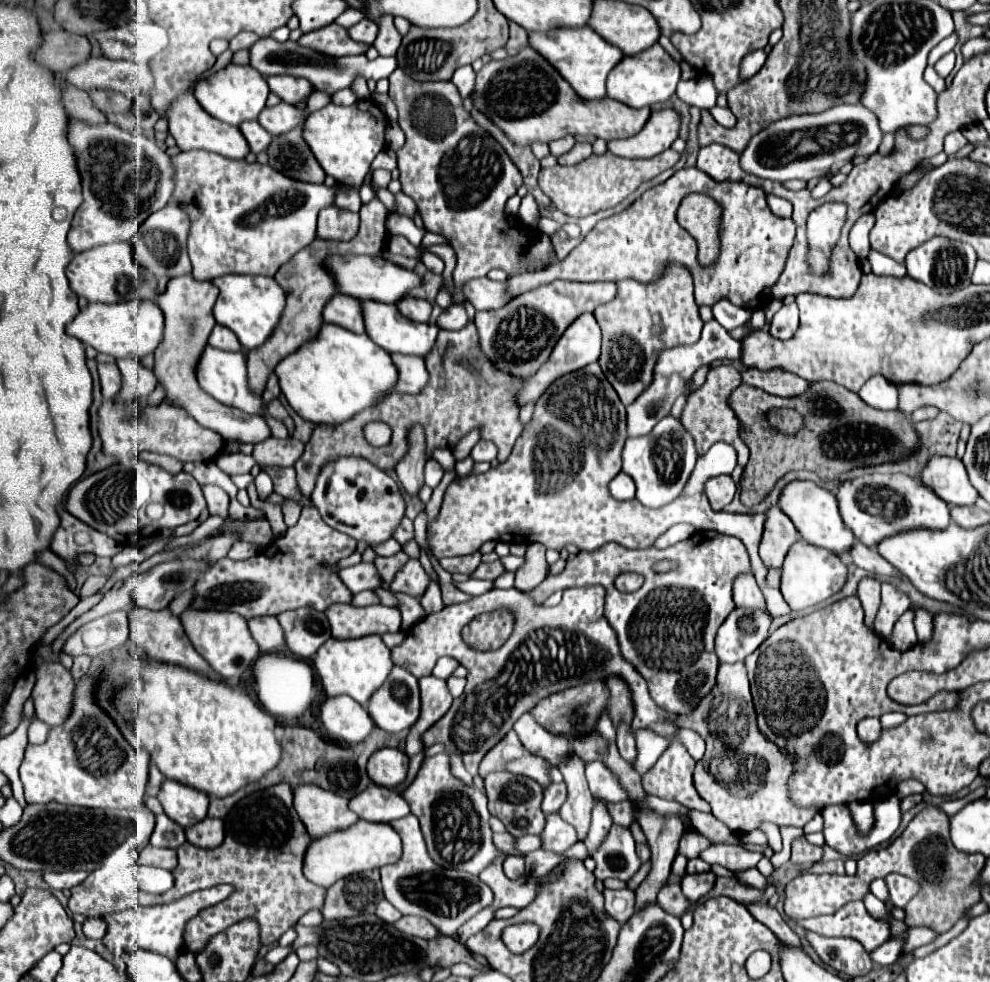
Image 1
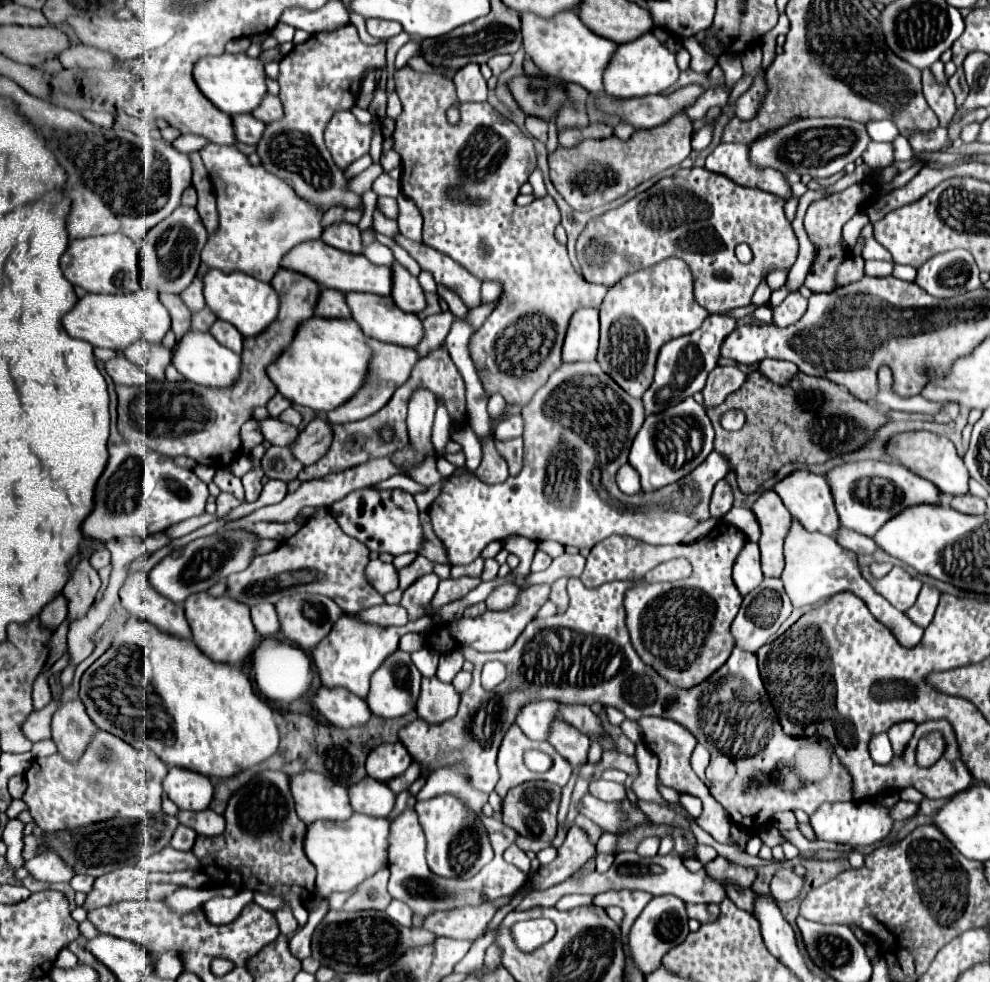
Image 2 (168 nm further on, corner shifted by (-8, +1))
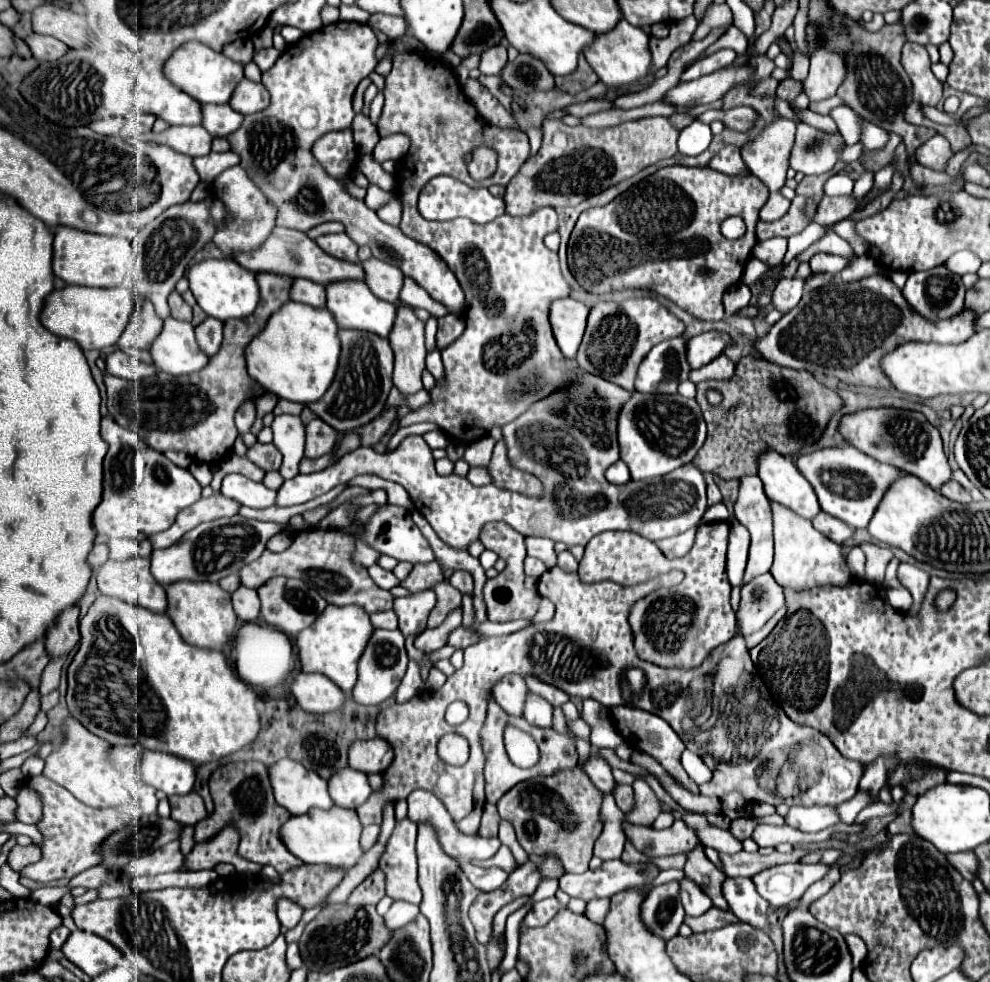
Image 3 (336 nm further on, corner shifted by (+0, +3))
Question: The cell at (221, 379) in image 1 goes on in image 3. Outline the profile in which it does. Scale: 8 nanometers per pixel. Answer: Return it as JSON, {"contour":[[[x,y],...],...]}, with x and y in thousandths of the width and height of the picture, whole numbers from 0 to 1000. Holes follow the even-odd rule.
{"contour":[[[170,323],[160,345],[152,353],[158,374],[172,382],[192,382],[210,372],[210,362],[200,353],[196,331]]]}

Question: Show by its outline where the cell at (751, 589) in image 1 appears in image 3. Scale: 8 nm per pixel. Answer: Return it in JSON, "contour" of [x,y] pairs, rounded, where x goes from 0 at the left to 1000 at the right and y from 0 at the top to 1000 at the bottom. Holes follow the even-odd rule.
{"contour":[[[737,526],[737,553],[735,553],[733,584],[739,598],[749,598],[749,588],[752,588],[754,569],[756,569],[756,555],[758,555],[756,539],[747,535],[743,526]]]}

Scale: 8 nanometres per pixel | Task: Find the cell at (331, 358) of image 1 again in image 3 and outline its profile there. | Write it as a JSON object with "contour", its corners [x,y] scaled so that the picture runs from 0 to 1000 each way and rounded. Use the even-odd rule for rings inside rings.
{"contour":[[[291,307],[273,323],[267,337],[255,345],[248,357],[251,380],[269,398],[305,412],[317,410],[331,398],[339,382],[341,368],[343,345],[335,319],[331,315],[317,315],[297,307]]]}

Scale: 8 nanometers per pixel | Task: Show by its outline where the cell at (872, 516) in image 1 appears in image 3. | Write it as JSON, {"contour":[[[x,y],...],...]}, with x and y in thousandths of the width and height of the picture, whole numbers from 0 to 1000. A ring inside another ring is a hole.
{"contour":[[[842,455],[842,457],[828,457],[818,463],[810,463],[804,471],[808,482],[820,492],[828,516],[832,522],[853,531],[855,535],[863,539],[877,537],[885,516],[889,514],[889,508],[895,504],[897,496],[913,484],[907,476],[901,476],[897,471],[889,471],[865,455]]]}

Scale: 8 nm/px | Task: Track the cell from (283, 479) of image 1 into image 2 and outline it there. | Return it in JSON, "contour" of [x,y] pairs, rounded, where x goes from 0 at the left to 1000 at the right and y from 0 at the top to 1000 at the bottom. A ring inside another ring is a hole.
{"contour":[[[273,455],[269,457],[265,465],[265,478],[269,486],[273,488],[285,488],[285,490],[295,490],[299,484],[305,480],[305,471],[295,463],[291,455]]]}

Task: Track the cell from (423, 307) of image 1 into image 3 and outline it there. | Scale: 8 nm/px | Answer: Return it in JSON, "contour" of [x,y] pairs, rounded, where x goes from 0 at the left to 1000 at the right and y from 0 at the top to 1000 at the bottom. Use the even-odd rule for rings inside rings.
{"contour":[[[374,262],[372,266],[366,268],[368,278],[370,278],[370,290],[374,296],[392,307],[392,309],[402,309],[404,307],[404,296],[408,288],[408,278],[394,268],[388,268],[380,262]]]}

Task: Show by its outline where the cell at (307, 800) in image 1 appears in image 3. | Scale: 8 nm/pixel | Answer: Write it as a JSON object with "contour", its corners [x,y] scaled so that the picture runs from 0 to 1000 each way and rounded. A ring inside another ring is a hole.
{"contour":[[[285,773],[271,785],[279,816],[295,830],[307,830],[317,822],[337,822],[337,816],[331,810],[331,795],[323,793],[317,785],[311,785],[305,777]]]}

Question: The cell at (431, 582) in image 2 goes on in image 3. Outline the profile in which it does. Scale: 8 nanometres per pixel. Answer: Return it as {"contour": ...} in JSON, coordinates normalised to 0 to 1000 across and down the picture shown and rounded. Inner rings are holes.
{"contour":[[[436,600],[398,610],[398,624],[404,630],[404,643],[408,647],[426,645],[430,641],[430,630],[438,614],[440,614],[440,606]]]}

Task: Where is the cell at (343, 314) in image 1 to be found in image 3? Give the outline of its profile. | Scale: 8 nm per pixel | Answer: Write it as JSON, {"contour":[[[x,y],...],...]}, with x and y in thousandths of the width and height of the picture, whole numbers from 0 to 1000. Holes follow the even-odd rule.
{"contour":[[[299,284],[293,296],[293,304],[315,313],[329,313],[329,294],[327,290],[319,290],[309,284]]]}

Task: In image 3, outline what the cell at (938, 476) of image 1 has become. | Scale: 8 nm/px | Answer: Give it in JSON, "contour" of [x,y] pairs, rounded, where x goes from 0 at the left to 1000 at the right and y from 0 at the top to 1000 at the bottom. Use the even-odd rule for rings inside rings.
{"contour":[[[873,416],[865,423],[853,425],[848,431],[848,441],[871,461],[883,465],[885,469],[903,474],[919,484],[925,484],[943,500],[947,500],[952,492],[958,492],[962,486],[958,465],[952,457],[949,441],[933,427],[931,421],[913,416]]]}

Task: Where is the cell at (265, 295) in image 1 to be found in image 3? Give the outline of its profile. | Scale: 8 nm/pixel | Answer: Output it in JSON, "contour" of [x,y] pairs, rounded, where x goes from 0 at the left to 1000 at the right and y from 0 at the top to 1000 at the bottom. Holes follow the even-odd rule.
{"contour":[[[206,264],[198,268],[192,278],[192,296],[196,298],[200,311],[206,315],[208,321],[218,323],[222,327],[230,325],[246,325],[255,321],[263,307],[263,294],[259,288],[259,278],[246,274],[236,264]]]}

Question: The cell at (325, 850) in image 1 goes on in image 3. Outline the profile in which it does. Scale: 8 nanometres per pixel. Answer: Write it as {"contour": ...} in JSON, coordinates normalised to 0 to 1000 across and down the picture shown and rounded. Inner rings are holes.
{"contour":[[[335,822],[331,826],[315,824],[307,830],[293,832],[285,840],[283,850],[295,871],[299,871],[307,879],[315,879],[315,881],[331,881],[335,885],[352,887],[354,883],[358,883],[364,877],[364,871],[368,871],[366,860],[364,860],[366,838],[358,824],[347,824],[347,822]]]}

